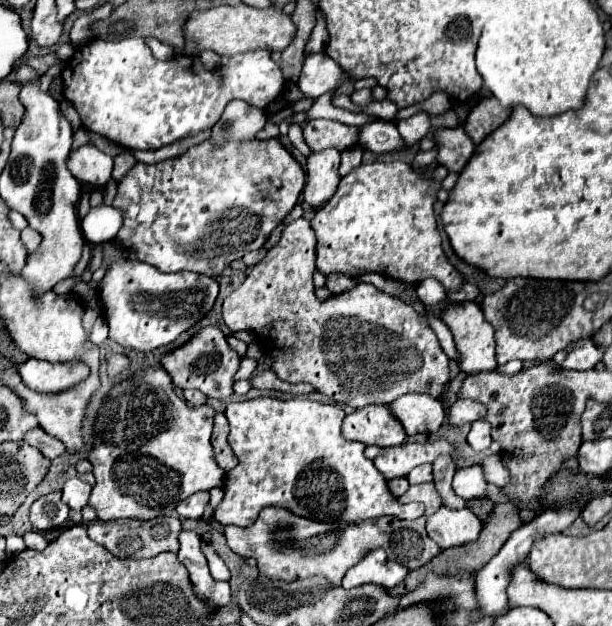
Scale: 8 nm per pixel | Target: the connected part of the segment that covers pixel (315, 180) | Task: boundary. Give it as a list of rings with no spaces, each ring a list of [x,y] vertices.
[[[326,148],[324,152],[312,152],[306,164],[306,186],[304,186],[304,202],[312,208],[320,206],[328,200],[338,188],[338,166],[340,152],[336,148]]]

